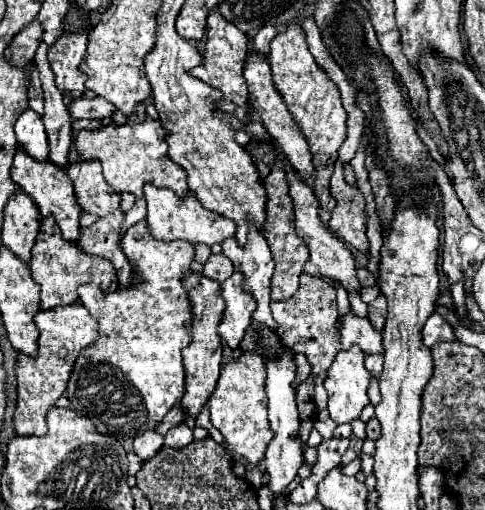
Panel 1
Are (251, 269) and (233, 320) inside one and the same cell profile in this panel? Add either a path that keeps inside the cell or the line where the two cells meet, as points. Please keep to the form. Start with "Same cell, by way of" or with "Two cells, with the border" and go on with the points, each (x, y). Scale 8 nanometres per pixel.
Two cells, with the border (234, 271), (240, 272), (242, 274), (242, 289), (255, 299), (256, 310), (255, 313), (252, 315), (253, 324)

